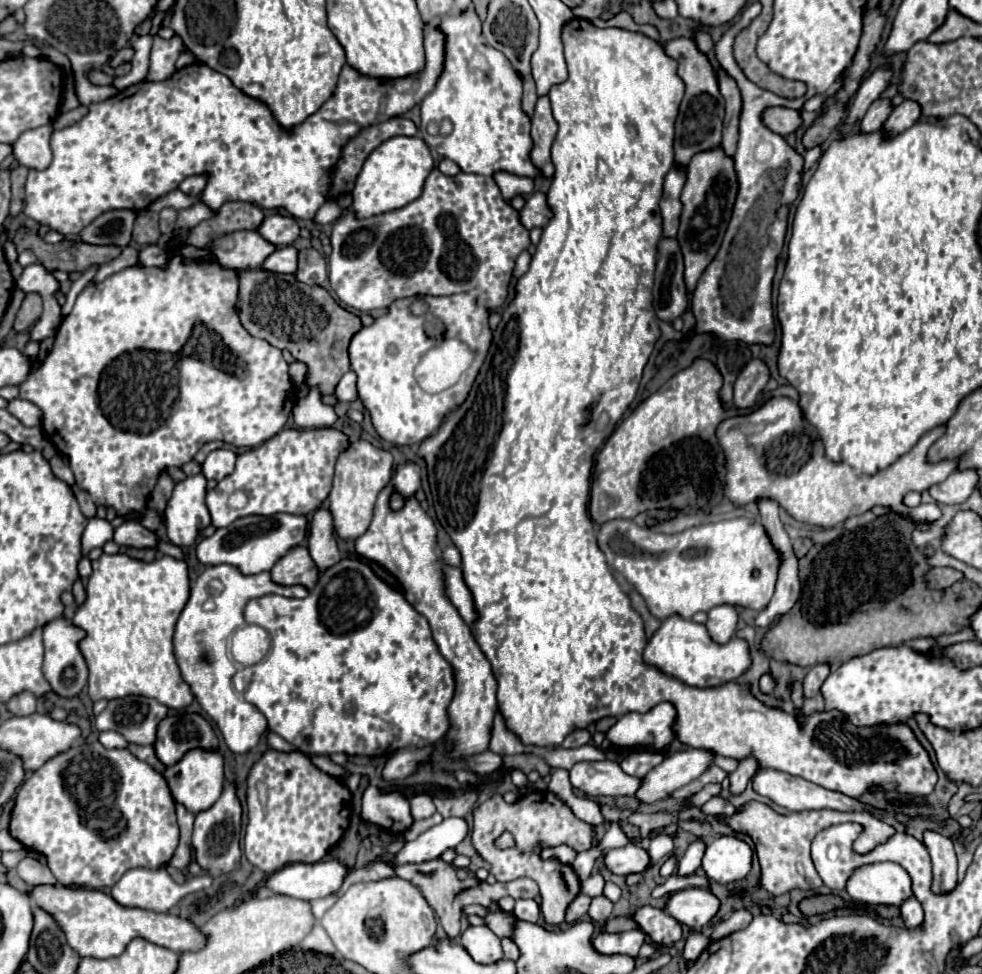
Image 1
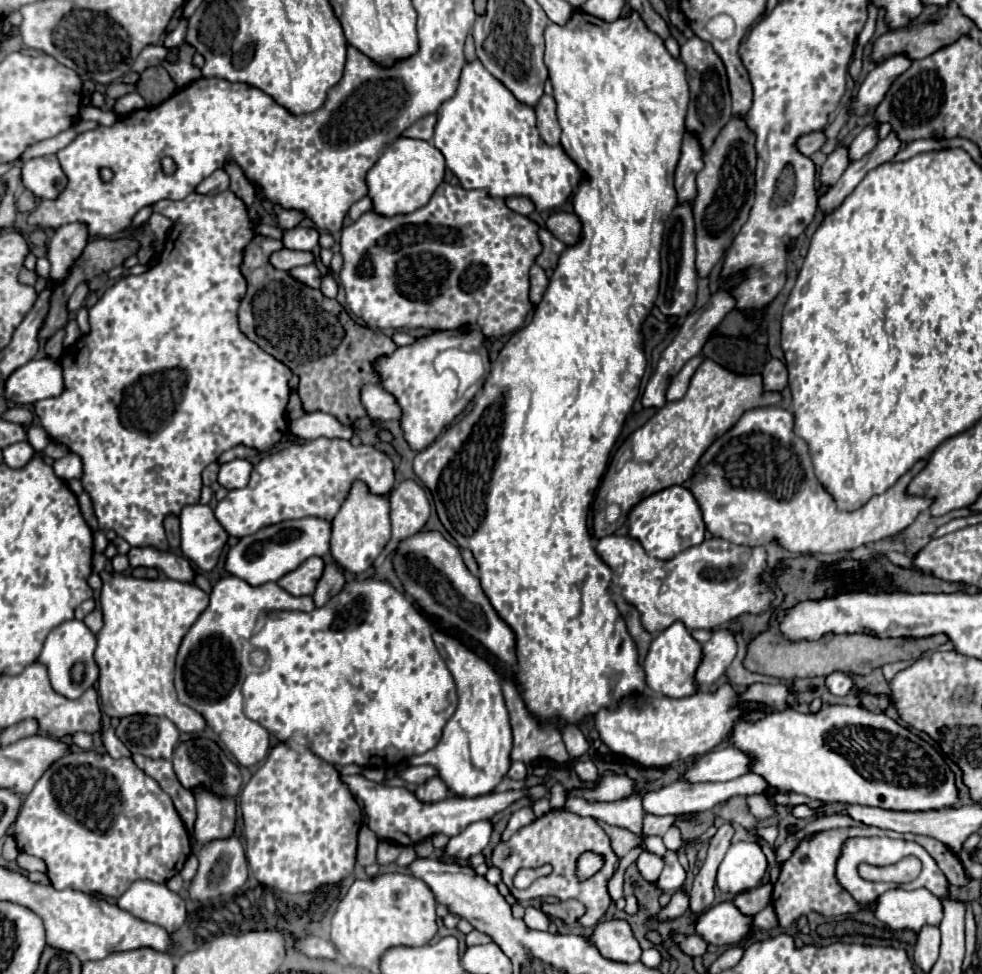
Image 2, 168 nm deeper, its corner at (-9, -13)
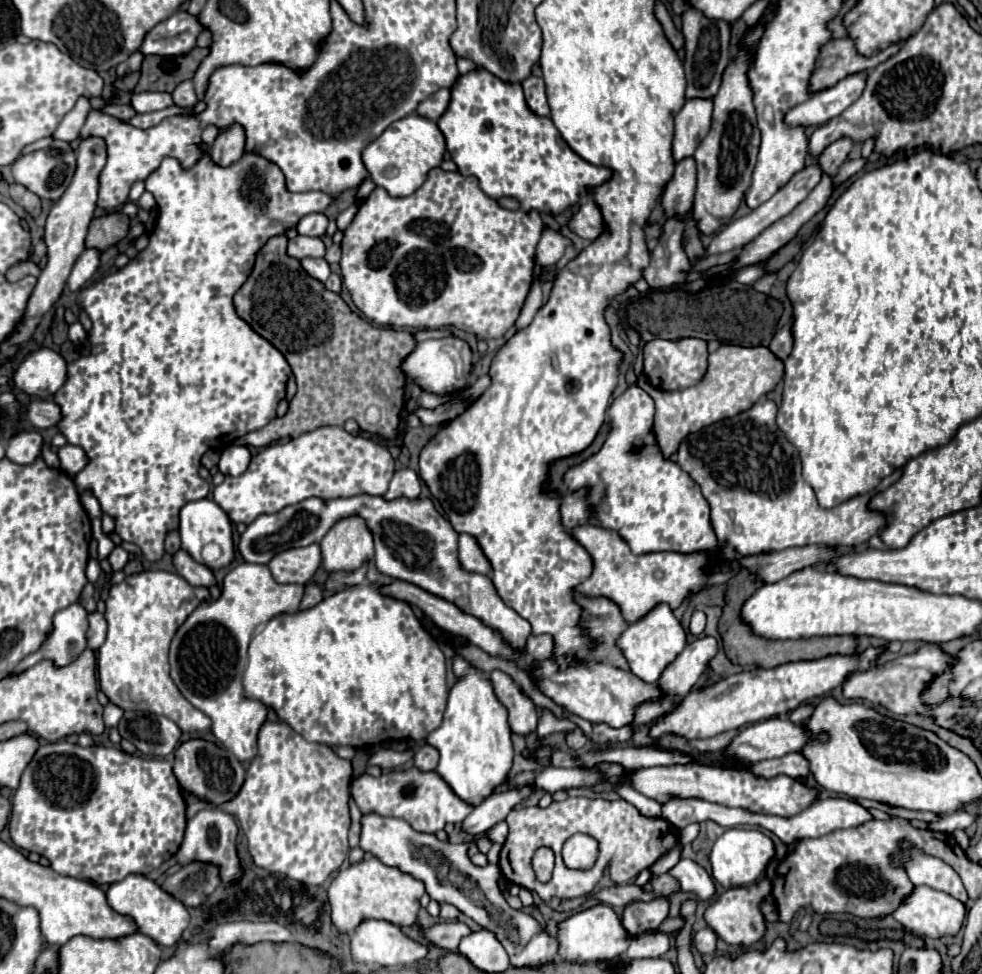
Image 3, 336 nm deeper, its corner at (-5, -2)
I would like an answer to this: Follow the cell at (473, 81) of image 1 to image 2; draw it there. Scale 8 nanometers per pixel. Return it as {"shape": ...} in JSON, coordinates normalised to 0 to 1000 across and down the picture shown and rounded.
{"shape":[[[487,62],[473,68],[464,97],[450,107],[440,148],[452,158],[454,170],[466,181],[475,195],[491,195],[503,203],[536,201],[544,207],[548,218],[574,211],[587,191],[595,185],[595,177],[582,166],[572,150],[560,150],[550,142],[544,113],[527,105]]]}

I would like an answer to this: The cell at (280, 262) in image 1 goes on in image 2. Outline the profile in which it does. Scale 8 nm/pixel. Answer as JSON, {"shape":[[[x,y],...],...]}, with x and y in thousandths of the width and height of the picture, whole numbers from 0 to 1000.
{"shape":[[[314,271],[314,273],[303,273],[303,275],[295,277],[295,281],[297,281],[299,285],[303,285],[308,292],[316,294],[316,296],[326,296],[328,281],[326,281],[326,277],[324,277],[320,271]]]}

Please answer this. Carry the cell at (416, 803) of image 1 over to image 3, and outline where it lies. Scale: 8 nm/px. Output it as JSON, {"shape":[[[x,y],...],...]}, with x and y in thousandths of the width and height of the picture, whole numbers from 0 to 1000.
{"shape":[[[432,765],[424,771],[422,775],[422,785],[428,790],[428,792],[444,792],[444,785],[446,785],[446,771],[438,765]]]}

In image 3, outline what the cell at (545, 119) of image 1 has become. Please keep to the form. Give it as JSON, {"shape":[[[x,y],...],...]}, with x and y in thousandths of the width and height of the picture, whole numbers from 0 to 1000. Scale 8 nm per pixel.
{"shape":[[[542,77],[538,79],[534,85],[534,98],[536,98],[536,106],[538,110],[550,118],[550,120],[558,120],[560,118],[560,110],[558,110],[558,104],[556,104],[556,87],[554,87],[554,81],[548,79],[548,77]]]}

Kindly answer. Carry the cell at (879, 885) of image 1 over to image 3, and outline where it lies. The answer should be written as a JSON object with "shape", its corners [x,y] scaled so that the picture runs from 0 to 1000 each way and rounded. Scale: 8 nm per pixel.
{"shape":[[[937,909],[931,911],[931,915],[916,927],[916,931],[910,935],[910,944],[914,948],[919,948],[925,956],[929,956],[935,962],[961,962],[961,960],[974,960],[976,954],[980,952],[980,944],[982,944],[984,931],[982,927],[978,927],[976,923],[967,921],[965,917],[953,915],[949,911]]]}

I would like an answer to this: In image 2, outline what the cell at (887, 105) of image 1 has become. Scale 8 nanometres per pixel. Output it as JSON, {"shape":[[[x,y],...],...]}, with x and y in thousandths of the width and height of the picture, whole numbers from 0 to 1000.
{"shape":[[[882,129],[864,150],[864,162],[866,166],[876,164],[880,158],[884,158],[894,148],[894,133],[890,129]]]}

